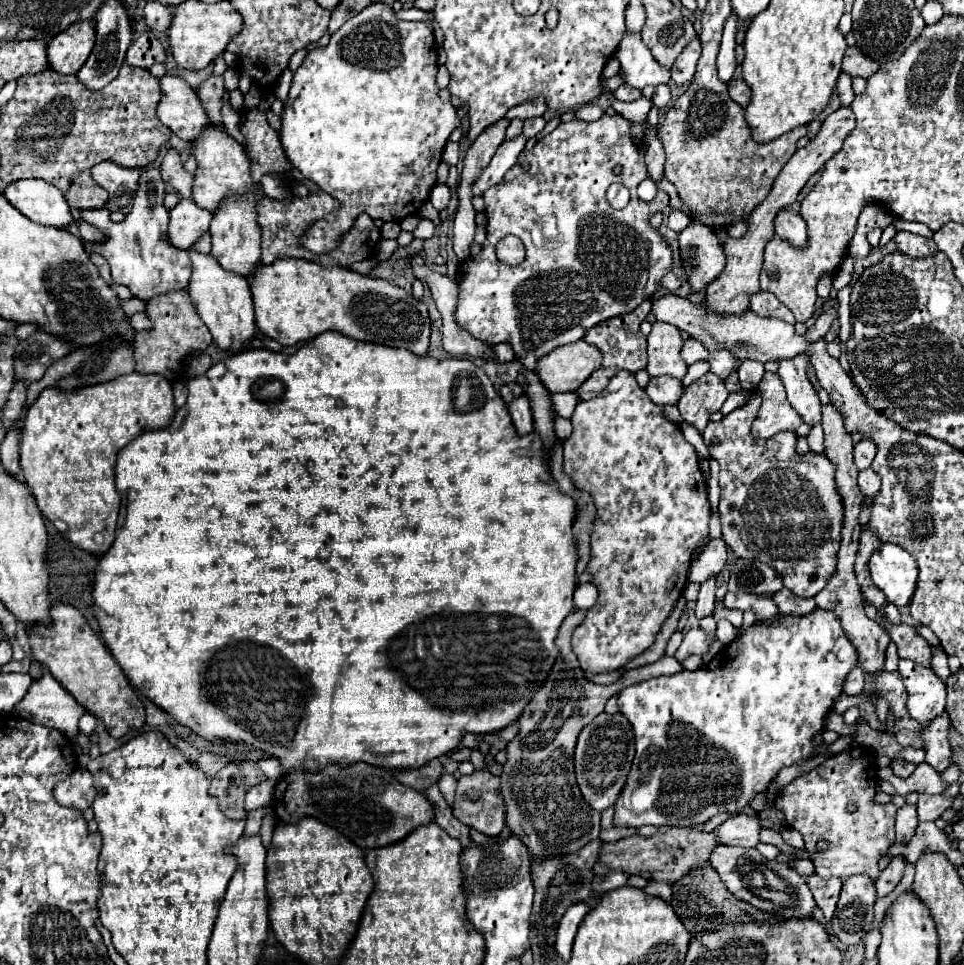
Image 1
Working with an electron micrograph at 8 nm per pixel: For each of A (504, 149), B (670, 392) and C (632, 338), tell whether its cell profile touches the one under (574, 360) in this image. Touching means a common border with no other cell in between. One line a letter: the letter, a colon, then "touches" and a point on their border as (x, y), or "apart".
A: apart
B: apart
C: touches (600, 361)

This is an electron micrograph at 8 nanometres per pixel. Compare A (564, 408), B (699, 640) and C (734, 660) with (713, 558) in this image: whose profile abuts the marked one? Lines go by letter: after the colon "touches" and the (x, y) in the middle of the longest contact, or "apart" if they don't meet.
A: apart
B: apart
C: apart

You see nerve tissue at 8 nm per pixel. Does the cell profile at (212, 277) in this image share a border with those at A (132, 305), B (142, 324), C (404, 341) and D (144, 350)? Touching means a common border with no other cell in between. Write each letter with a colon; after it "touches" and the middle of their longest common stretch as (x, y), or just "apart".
A: apart
B: apart
C: touches (252, 302)
D: touches (198, 315)

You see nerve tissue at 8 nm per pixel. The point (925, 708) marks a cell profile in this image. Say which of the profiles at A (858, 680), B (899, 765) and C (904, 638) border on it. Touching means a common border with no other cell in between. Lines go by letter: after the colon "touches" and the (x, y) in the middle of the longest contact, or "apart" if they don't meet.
A: apart
B: apart
C: touches (916, 662)

